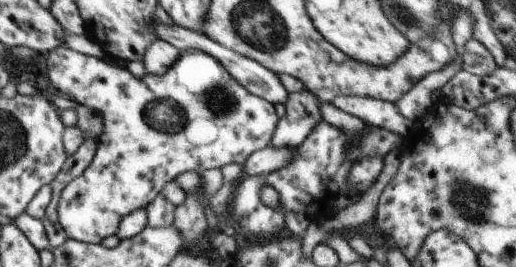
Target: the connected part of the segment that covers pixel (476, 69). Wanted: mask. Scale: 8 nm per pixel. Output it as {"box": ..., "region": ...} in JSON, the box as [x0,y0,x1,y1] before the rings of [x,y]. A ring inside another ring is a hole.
{"box":[461,37,496,77],"region":[[[474,37],[465,43],[461,52],[461,69],[472,75],[484,77],[492,75],[496,68],[495,59],[485,45]]]}

